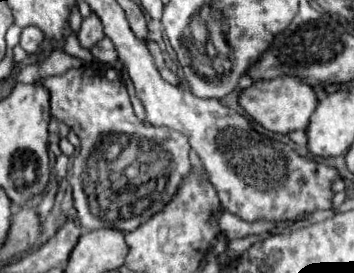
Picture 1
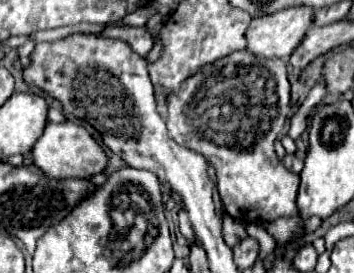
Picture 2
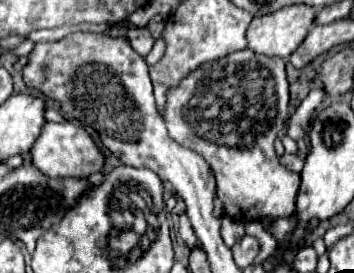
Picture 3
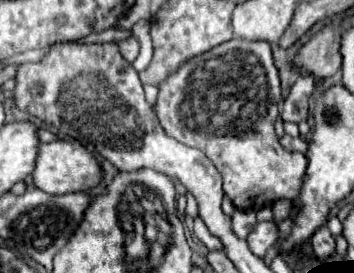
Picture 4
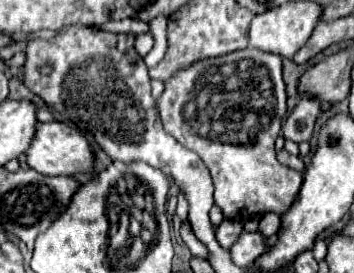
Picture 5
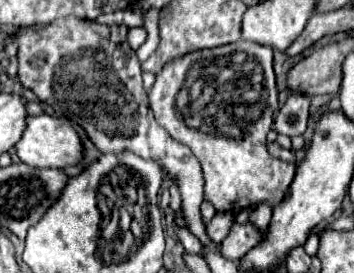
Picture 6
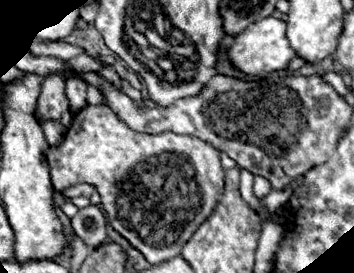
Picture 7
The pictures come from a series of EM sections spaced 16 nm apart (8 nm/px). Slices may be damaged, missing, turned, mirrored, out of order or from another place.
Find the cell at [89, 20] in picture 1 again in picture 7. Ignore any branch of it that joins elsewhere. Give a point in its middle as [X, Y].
[51, 102]

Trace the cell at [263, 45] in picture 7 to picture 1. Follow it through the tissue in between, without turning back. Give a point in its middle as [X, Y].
[282, 104]

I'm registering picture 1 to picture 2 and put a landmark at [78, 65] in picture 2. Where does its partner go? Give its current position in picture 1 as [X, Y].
[286, 191]

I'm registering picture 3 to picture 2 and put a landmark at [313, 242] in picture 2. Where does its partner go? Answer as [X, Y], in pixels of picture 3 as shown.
[313, 242]

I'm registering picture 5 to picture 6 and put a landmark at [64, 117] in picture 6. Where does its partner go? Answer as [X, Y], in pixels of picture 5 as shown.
[72, 124]

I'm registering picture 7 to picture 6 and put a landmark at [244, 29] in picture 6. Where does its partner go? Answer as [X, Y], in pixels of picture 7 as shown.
[184, 262]

